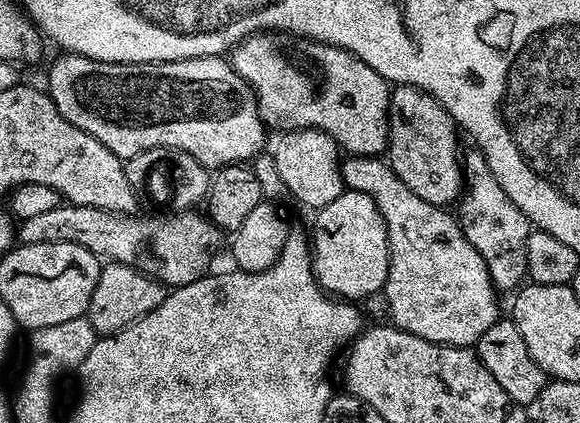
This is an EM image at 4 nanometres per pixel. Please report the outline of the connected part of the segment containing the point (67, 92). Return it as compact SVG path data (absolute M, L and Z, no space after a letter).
M64 52L59 56L63 57L57 58L56 61L52 63L51 70L47 73L47 85L45 84L46 92L51 94L57 111L61 111L61 115L65 115L65 119L69 119L69 123L73 123L73 127L81 127L81 131L85 131L89 135L93 135L93 139L105 143L105 147L109 147L109 151L113 151L113 155L126 159L133 155L141 155L141 151L169 149L193 155L195 162L200 166L208 165L208 170L211 171L225 165L247 163L260 156L262 149L259 148L262 147L268 130L265 128L263 117L259 113L259 104L255 98L254 91L248 87L245 79L241 79L241 75L237 75L237 71L231 66L230 60L228 60L226 56L194 57L193 59L185 59L184 61L150 61L144 65L105 63L97 59L89 59L80 53Z

